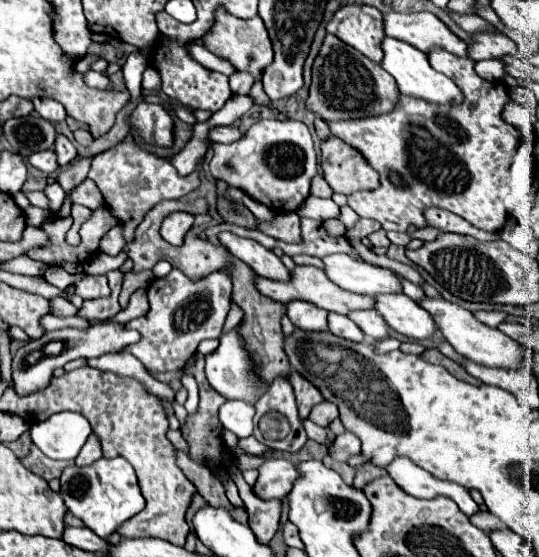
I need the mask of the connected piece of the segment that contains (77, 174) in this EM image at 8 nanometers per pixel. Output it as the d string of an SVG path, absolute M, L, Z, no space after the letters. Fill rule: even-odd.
M83 156L80 160L76 161L64 170L59 170L57 174L57 182L65 192L73 192L77 188L77 184L81 184L83 180L87 180L87 172L91 168L91 160L93 156Z

